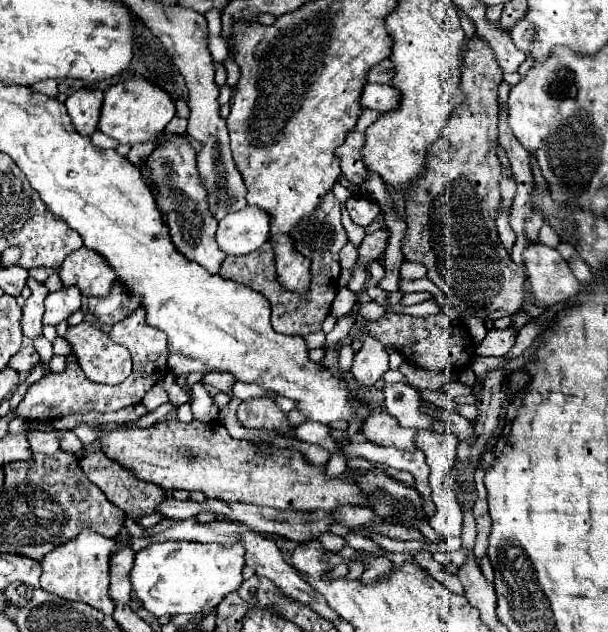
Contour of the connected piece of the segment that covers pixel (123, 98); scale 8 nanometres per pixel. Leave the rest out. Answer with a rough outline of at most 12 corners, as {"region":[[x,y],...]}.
{"region":[[146,77],[106,91],[98,129],[134,145],[160,135],[174,99]]}

